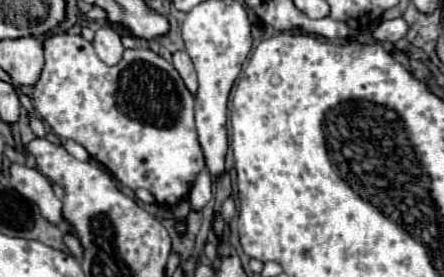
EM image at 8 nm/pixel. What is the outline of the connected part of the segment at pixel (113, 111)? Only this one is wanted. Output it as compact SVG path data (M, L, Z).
M54 34L54 36L48 36L44 40L44 68L42 68L42 74L38 78L38 82L34 84L34 108L40 112L40 116L50 124L50 128L64 140L74 140L78 144L82 144L88 154L98 160L100 164L104 164L124 186L136 190L136 188L146 188L148 192L152 192L156 196L156 200L160 204L166 204L166 206L174 206L176 202L188 198L188 192L192 188L192 182L196 180L198 172L204 170L204 156L202 156L202 150L200 150L200 144L198 144L198 134L196 134L196 126L194 126L194 96L188 94L188 88L184 86L180 74L176 72L176 68L166 62L162 56L154 54L154 52L142 52L142 50L148 50L148 48L130 48L122 54L122 60L116 64L116 66L106 66L98 56L96 52L92 50L92 44L88 40L84 40L80 34Z

